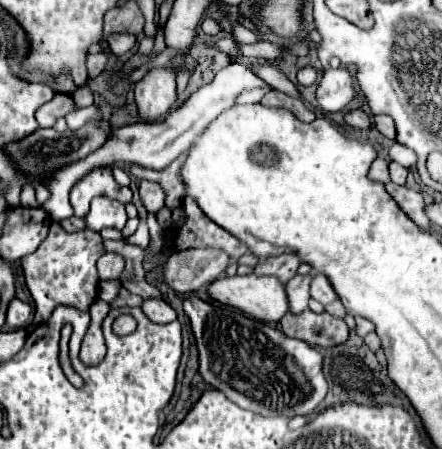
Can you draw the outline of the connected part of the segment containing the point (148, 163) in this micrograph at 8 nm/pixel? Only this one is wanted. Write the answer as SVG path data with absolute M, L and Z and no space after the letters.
M229 62L215 74L211 84L193 92L185 100L185 104L179 106L177 110L169 112L169 116L165 116L163 122L129 124L127 128L117 128L107 136L105 144L101 148L97 148L93 154L89 154L89 158L81 158L81 162L73 162L73 166L65 166L65 170L61 170L61 174L57 174L57 178L53 178L53 182L49 182L49 186L45 186L51 192L49 200L45 202L45 210L51 214L51 218L55 222L71 218L74 210L70 204L69 192L83 176L87 176L95 168L109 168L117 162L123 162L123 164L131 162L131 164L137 164L141 168L151 168L151 170L167 168L181 152L185 152L191 146L191 142L197 138L197 134L201 134L209 126L209 122L221 114L221 110L233 106L233 98L241 90L257 88L257 86L265 86L265 82L259 80L245 64Z

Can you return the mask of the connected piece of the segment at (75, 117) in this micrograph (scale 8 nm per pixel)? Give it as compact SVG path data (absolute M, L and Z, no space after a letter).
M91 106L91 108L85 108L85 110L71 112L71 114L67 116L67 126L69 126L69 130L77 130L77 128L81 128L81 126L85 124L85 120L89 120L93 114L97 116L97 110L95 110L95 106Z

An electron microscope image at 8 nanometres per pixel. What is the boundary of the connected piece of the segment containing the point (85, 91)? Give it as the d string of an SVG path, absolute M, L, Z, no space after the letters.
M88 85L77 88L73 93L72 98L77 108L84 108L94 103L93 92Z

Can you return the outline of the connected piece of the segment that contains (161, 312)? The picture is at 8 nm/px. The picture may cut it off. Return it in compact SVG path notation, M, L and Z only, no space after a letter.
M157 298L145 300L143 302L143 312L149 316L149 320L153 320L157 324L169 324L177 318L175 310L165 300L157 300Z

